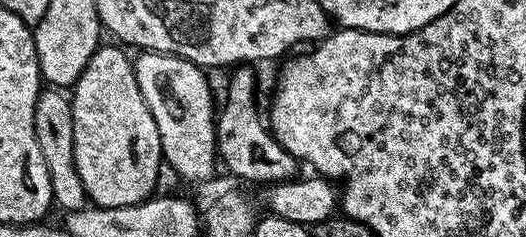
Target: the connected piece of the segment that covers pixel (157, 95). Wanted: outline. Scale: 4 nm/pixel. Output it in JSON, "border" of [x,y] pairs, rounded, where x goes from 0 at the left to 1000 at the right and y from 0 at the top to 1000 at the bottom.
{"border":[[[268,215],[253,249],[253,287],[257,291],[257,342],[264,342],[264,376],[272,392],[272,426],[279,426],[279,460],[287,460],[287,494],[295,494],[295,527],[302,527],[302,578],[306,582],[306,646],[312,684],[337,738],[346,738],[359,772],[382,772],[388,755],[397,755],[405,738],[405,717],[416,705],[416,658],[413,650],[413,511],[409,498],[409,435],[405,451],[405,384],[397,371],[397,350],[390,338],[392,304],[380,283],[373,283],[363,257],[356,257],[338,232],[319,232],[300,215]]]}

